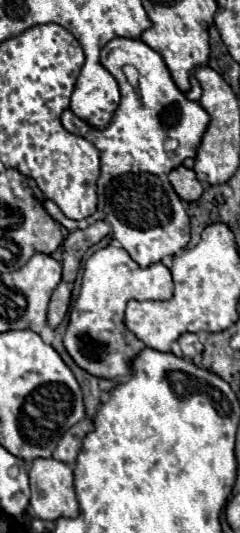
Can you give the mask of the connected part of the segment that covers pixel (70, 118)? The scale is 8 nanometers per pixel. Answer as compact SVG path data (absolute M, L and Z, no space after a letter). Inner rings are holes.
M112 39L110 43L106 43L106 47L100 53L100 63L112 73L112 77L118 81L120 87L120 105L110 121L110 125L104 131L92 129L88 127L84 121L80 121L78 117L74 117L70 111L66 111L62 115L62 123L64 127L78 135L88 139L90 143L96 145L96 149L102 155L102 199L98 203L98 211L80 221L72 221L68 217L64 217L60 213L60 209L56 203L44 203L44 209L50 213L50 217L54 221L58 221L60 225L64 225L68 231L76 231L76 229L84 229L92 223L96 223L98 219L104 219L104 189L106 185L118 177L118 175L126 175L126 173L152 173L152 175L162 175L162 173L170 173L174 167L182 165L184 159L194 157L202 135L210 123L210 115L206 113L206 109L198 103L198 101L190 101L186 99L186 95L176 87L176 83L170 77L170 71L166 67L166 63L162 61L162 57L150 49L144 41L140 39ZM124 65L132 65L138 69L140 79L138 79L138 91L128 83L126 75L122 73ZM166 139L174 139L178 141L178 149L176 151L166 151Z

